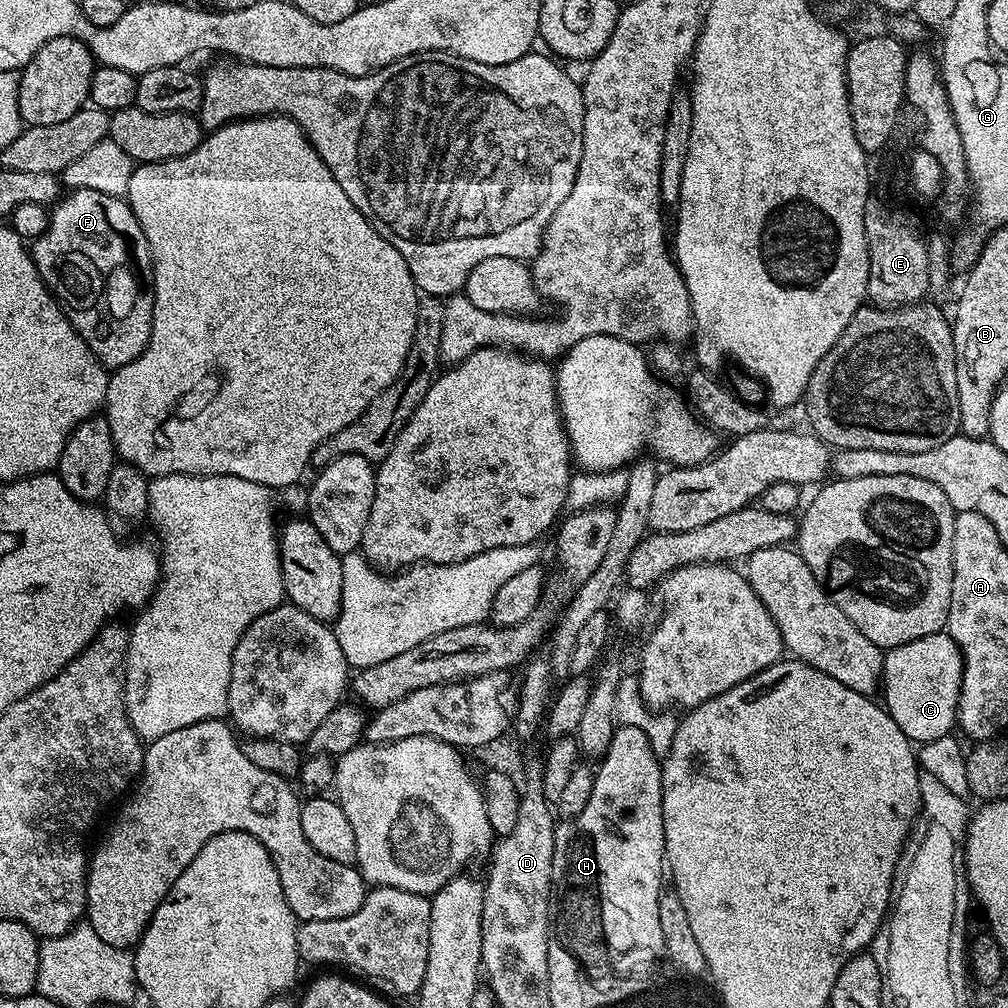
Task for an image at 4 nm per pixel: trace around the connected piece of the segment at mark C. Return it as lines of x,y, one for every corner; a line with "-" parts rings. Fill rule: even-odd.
947,631
935,632
884,652
883,707
917,745
949,735
957,727
964,656

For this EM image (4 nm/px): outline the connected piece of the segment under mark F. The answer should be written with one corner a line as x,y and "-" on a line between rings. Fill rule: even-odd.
71,189
56,201
48,218
46,234
42,234
36,239
31,245
30,251
38,274
44,279
44,284
56,297
56,301
59,302
68,321
74,326
74,330
78,330
78,334
86,342
86,346
90,346
90,350
100,359
105,368
115,370
126,366
126,362
134,362
134,358
138,358
138,354
142,354
142,350
146,350
148,339
152,333
152,255
150,246
146,242
146,234
142,234
142,226
138,222
138,218
134,218
132,207
128,205
127,199
110,194
98,194
98,190

